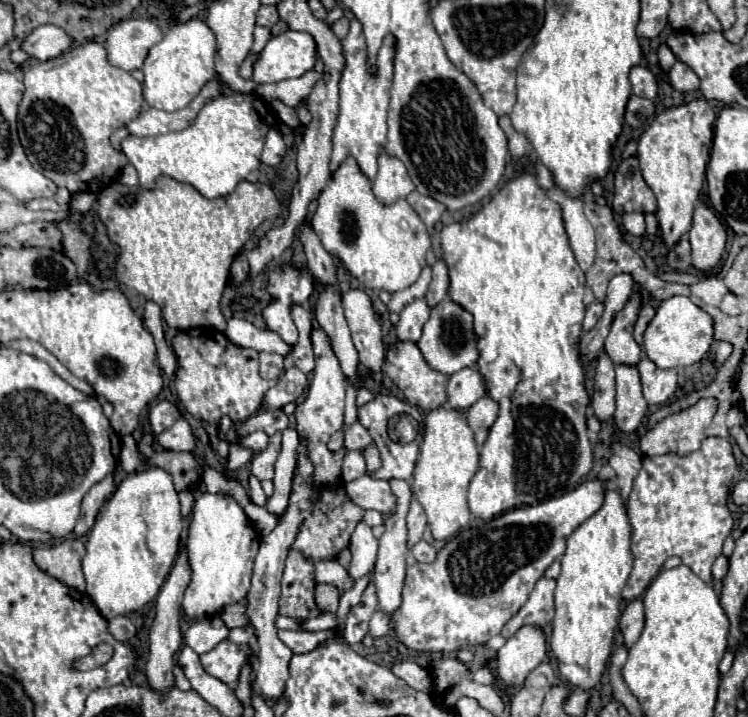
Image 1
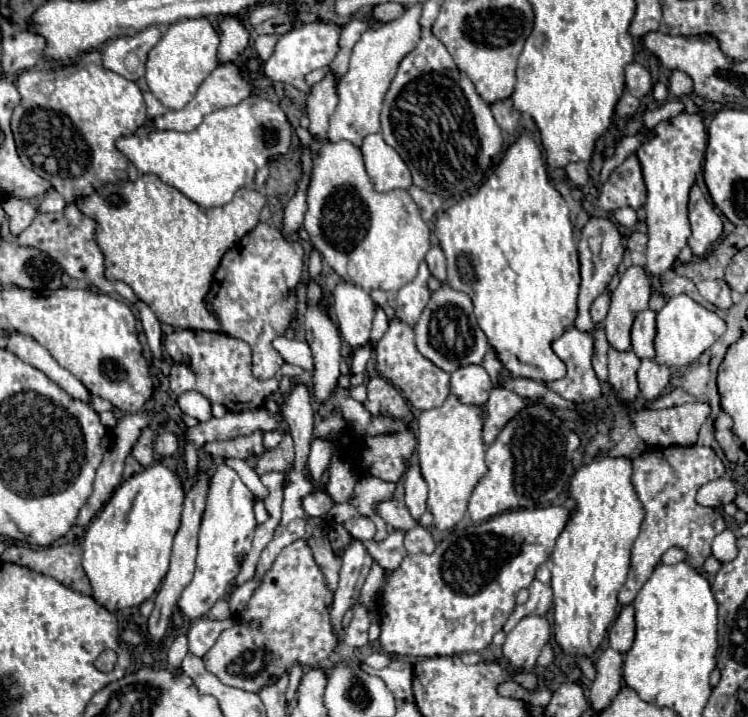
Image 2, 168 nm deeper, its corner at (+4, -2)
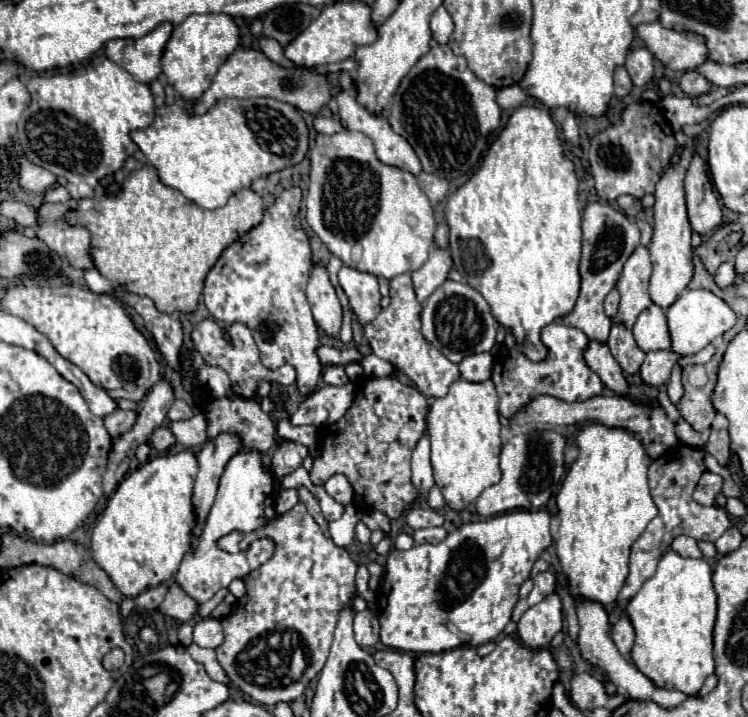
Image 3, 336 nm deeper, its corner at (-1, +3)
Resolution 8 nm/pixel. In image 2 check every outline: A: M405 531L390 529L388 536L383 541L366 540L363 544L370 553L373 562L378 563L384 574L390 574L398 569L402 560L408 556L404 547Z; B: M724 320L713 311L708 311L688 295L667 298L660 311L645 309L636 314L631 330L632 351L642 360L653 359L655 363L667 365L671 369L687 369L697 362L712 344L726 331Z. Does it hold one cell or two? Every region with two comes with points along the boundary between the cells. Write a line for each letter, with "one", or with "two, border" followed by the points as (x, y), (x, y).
A: one
B: two, border (656, 312), (654, 335), (653, 358)

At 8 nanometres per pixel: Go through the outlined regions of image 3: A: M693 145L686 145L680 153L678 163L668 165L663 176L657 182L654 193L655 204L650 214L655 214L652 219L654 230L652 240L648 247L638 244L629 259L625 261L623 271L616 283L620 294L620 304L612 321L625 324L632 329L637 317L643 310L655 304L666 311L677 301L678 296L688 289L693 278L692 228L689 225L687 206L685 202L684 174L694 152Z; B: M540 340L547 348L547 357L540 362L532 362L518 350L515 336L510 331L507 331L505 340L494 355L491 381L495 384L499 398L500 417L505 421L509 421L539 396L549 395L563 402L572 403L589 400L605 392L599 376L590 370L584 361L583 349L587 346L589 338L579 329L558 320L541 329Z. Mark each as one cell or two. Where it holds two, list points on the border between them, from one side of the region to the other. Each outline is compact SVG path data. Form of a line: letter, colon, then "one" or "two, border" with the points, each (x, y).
A: two, border (648, 247), (651, 270), (647, 290), (653, 302)
B: one

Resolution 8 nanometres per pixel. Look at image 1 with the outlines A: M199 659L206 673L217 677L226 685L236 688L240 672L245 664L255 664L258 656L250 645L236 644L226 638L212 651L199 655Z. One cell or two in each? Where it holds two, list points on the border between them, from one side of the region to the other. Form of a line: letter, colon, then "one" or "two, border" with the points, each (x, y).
A: one

